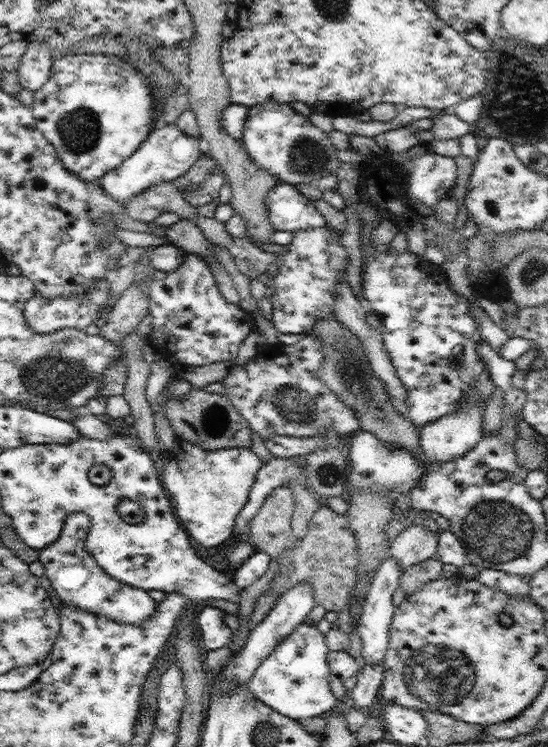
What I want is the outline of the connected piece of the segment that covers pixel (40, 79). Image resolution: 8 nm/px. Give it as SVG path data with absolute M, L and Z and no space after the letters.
M46 41L28 43L26 52L22 55L19 68L20 86L24 89L37 91L50 78L54 55Z

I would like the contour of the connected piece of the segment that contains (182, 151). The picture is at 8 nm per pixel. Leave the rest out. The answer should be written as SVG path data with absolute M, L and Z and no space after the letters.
M176 123L152 129L138 150L121 165L102 175L99 183L112 199L122 201L122 204L126 205L134 195L146 191L146 187L158 185L162 181L173 181L184 174L202 154L198 139L199 137L186 135Z

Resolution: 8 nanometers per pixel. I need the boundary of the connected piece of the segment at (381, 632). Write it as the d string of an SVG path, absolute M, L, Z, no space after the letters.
M386 557L382 560L380 568L376 570L376 576L371 581L370 590L368 591L364 604L362 605L360 618L358 618L358 635L362 641L362 657L360 659L359 671L364 669L368 663L380 663L383 665L384 657L389 645L389 630L392 617L394 616L395 606L392 601L394 590L399 587L399 580L404 572L404 566L398 564L396 558Z

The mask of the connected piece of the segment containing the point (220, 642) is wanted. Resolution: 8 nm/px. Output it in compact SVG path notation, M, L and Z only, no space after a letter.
M209 605L194 614L195 627L208 651L232 643L233 630L225 623L224 615L224 611Z

